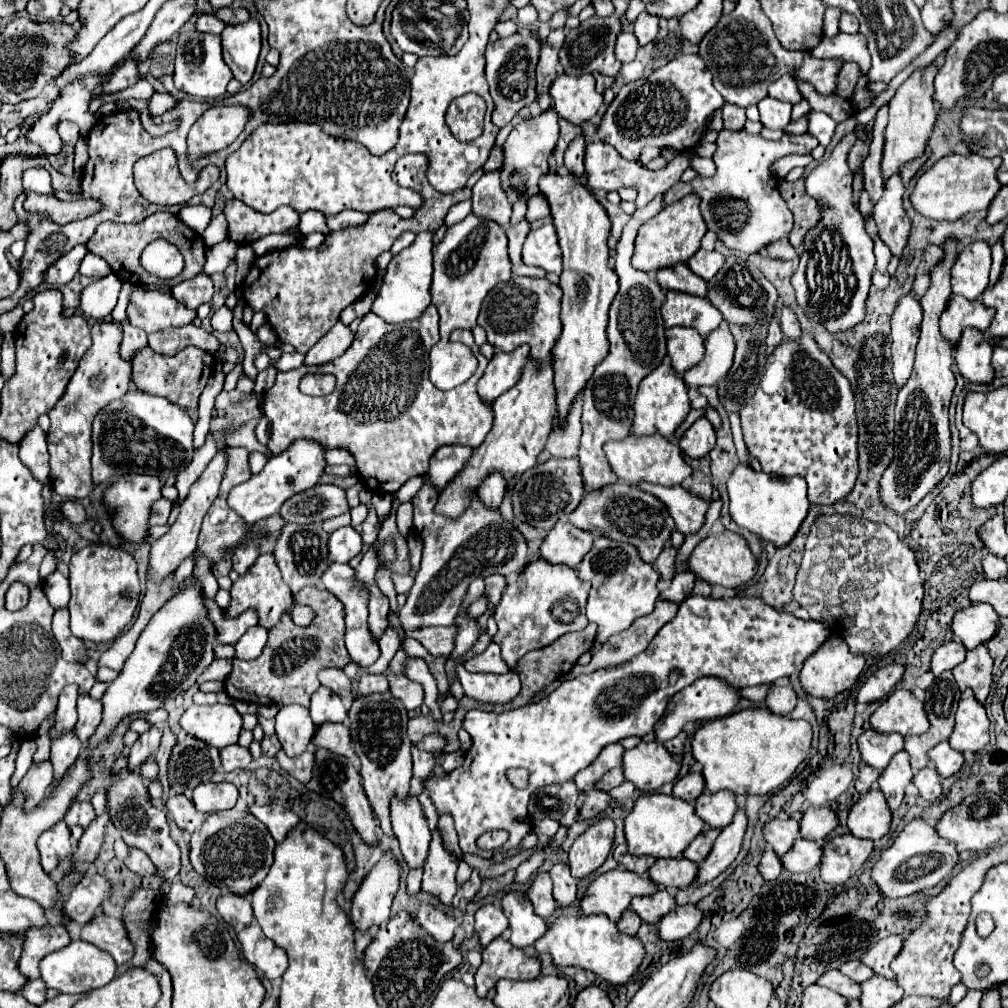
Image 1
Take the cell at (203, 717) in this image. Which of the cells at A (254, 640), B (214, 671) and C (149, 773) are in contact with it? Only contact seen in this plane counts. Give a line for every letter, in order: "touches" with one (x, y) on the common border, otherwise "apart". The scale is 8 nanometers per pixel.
A: apart
B: apart
C: apart

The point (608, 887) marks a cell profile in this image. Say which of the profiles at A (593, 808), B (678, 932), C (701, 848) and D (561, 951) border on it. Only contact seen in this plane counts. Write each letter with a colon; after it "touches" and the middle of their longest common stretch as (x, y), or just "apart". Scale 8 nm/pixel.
A: apart
B: apart
C: apart
D: touches (602, 914)

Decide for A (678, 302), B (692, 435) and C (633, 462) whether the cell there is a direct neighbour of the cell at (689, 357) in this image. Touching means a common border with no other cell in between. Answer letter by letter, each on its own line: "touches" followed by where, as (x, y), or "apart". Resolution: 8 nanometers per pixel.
A: touches (686, 326)
B: apart
C: apart

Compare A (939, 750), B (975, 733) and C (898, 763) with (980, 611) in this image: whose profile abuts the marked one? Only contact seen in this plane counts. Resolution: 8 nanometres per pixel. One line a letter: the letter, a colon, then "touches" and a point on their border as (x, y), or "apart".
A: apart
B: apart
C: apart

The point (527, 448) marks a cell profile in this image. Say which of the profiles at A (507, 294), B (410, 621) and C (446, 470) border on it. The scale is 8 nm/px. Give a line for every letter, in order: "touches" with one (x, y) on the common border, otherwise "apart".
A: touches (538, 362)
B: touches (448, 515)
C: touches (461, 470)

